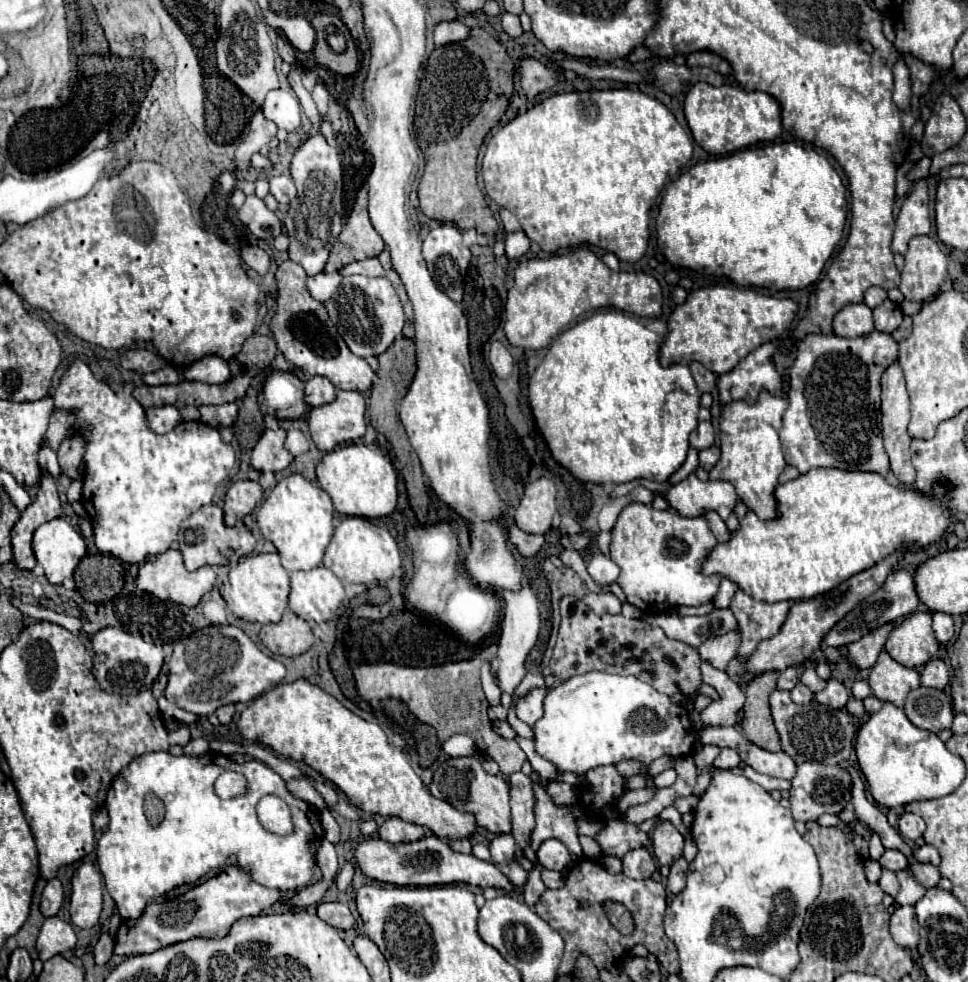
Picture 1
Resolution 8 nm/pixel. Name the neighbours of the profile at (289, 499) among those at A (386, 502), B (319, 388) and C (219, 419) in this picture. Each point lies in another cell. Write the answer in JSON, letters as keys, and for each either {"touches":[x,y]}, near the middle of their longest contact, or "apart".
{"A":{"touches":[327,495]},"B":"apart","C":"apart"}

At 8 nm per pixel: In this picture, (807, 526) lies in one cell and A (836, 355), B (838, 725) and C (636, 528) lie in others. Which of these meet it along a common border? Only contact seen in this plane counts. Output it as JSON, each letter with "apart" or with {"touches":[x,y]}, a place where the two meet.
{"A":{"touches":[846,470]},"B":"apart","C":{"touches":[703,562]}}

